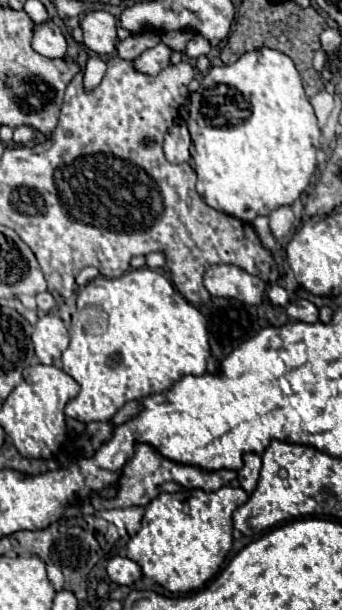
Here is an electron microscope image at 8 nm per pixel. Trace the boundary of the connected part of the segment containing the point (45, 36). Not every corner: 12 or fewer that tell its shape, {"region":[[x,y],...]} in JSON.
{"region":[[52,20],[34,24],[32,48],[48,58],[66,56],[66,40]]}

